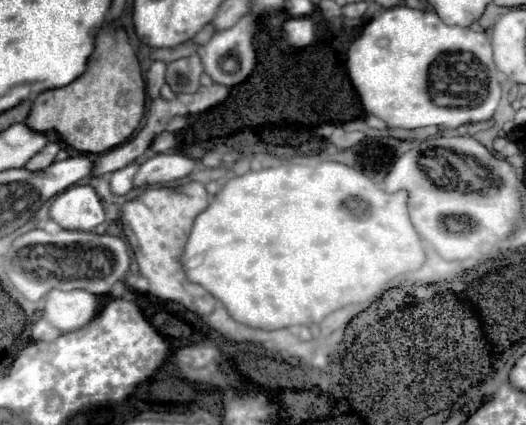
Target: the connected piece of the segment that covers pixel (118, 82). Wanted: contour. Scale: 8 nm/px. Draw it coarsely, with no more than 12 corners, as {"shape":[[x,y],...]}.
{"shape":[[106,26],[88,70],[38,94],[24,120],[82,154],[144,116],[128,36]]}

